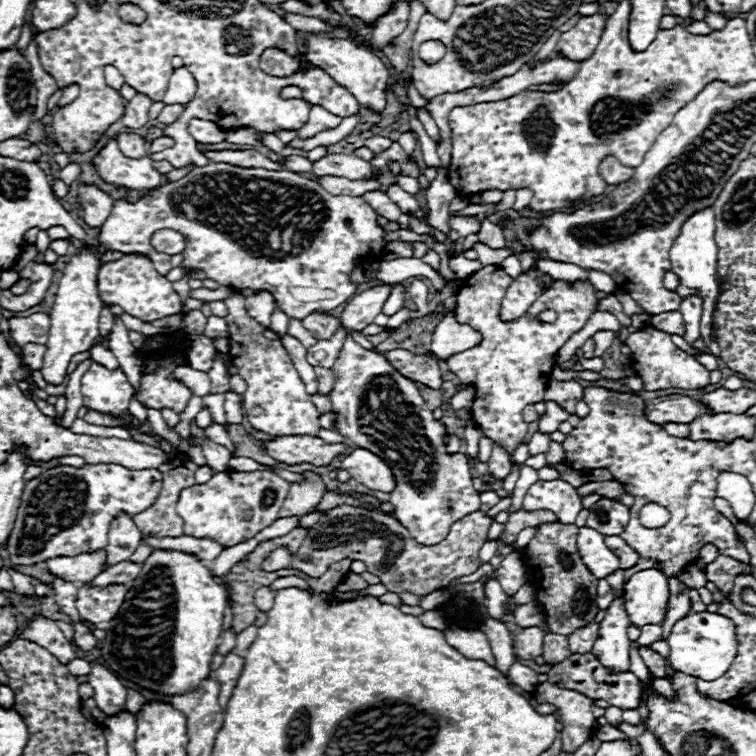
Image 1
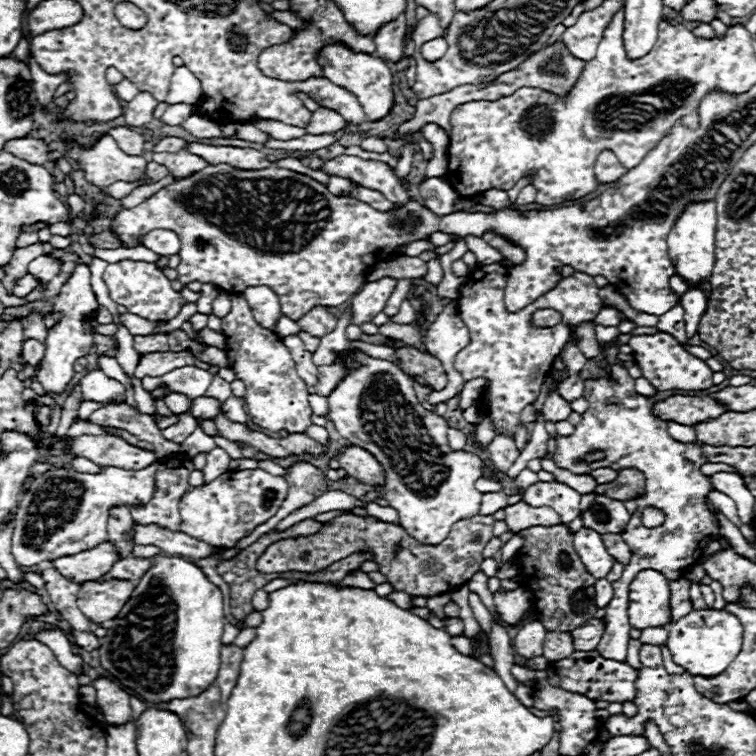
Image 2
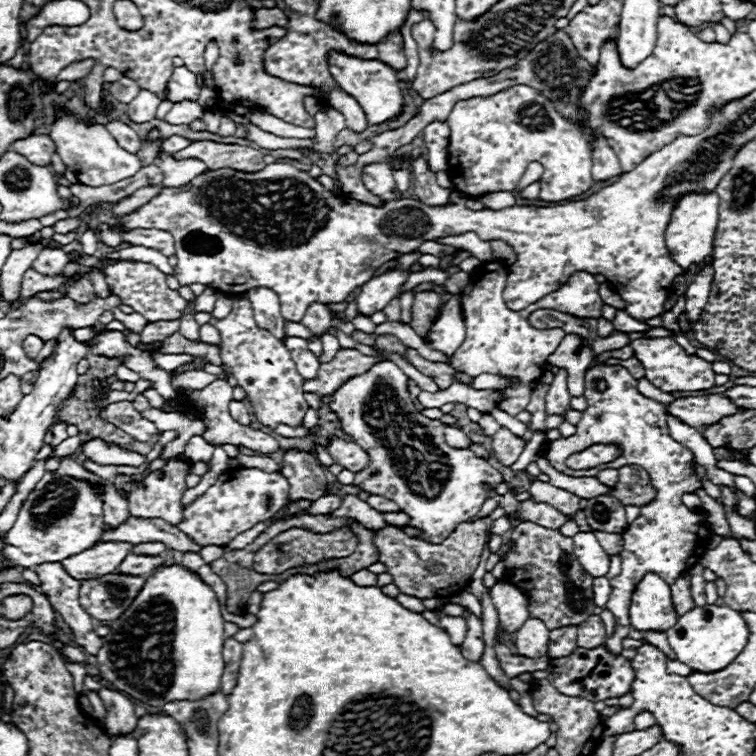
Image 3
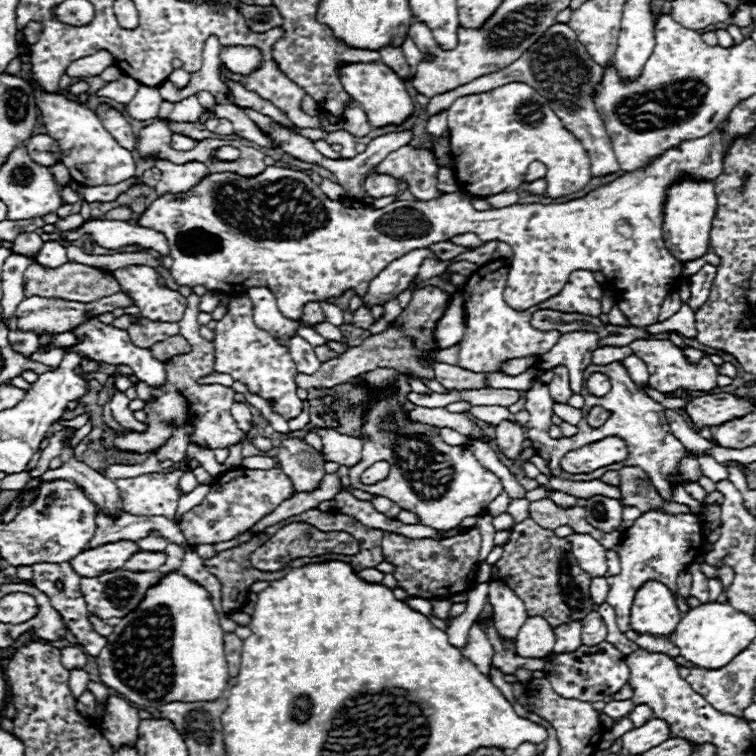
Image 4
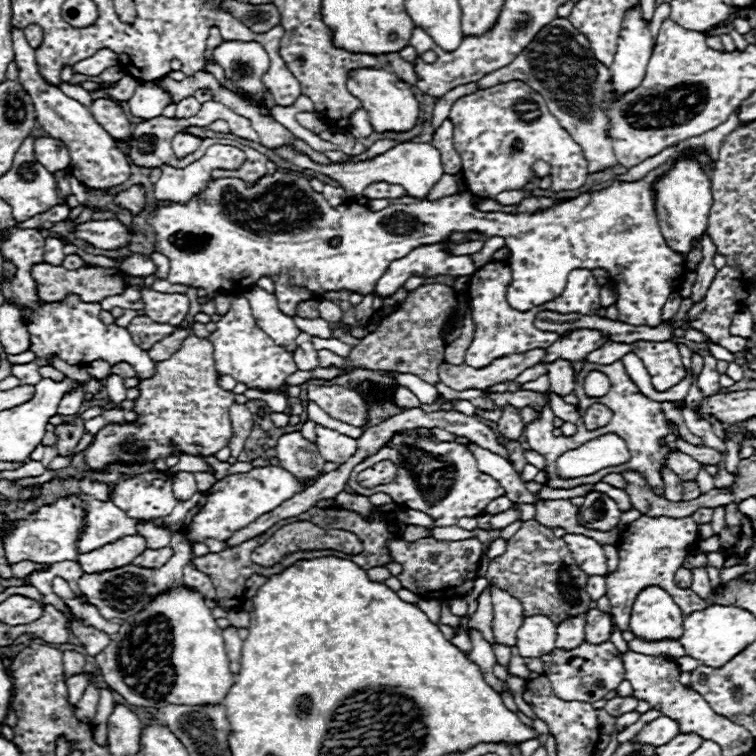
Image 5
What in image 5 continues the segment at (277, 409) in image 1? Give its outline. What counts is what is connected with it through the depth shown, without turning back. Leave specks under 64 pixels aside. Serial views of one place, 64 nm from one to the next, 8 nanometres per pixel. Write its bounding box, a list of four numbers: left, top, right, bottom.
[208,296,296,392]

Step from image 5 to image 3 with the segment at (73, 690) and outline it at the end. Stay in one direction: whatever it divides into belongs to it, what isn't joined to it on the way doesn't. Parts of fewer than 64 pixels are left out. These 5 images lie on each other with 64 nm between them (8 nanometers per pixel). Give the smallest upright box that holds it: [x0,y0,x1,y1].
[62,656,86,694]

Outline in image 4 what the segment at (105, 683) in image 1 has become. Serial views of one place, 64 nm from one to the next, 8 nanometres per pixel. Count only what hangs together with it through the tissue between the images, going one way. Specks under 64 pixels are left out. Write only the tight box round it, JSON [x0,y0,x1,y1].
[102,694,138,748]

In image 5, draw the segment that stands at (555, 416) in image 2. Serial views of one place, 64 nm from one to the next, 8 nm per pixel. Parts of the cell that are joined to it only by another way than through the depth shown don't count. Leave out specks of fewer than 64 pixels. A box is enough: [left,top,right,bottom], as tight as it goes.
[546,360,574,396]

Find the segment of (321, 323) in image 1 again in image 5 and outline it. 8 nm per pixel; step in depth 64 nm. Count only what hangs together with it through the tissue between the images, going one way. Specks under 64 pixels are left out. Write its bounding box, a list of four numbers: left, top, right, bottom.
[298,300,320,318]

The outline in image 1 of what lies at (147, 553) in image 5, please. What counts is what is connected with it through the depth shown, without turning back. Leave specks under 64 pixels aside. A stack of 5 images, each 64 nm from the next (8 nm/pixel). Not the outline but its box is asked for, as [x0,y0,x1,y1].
[86,562,142,586]

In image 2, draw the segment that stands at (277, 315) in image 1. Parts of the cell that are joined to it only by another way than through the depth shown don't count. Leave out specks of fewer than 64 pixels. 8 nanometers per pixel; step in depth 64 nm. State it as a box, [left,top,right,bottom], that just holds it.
[276,316,302,338]

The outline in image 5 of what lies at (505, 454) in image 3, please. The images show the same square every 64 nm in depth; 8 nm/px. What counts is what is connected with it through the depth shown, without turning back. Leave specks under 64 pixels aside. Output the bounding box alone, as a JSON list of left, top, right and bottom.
[498,406,524,442]

